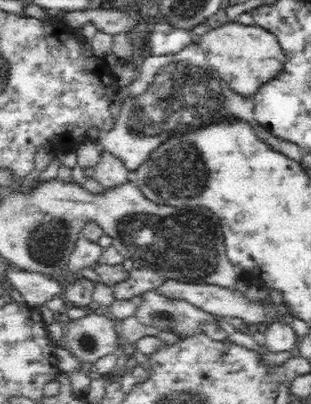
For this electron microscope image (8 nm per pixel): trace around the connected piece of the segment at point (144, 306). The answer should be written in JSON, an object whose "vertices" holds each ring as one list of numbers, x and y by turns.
{"vertices":[[155,290,143,293,134,300,137,307,135,307,135,320,143,327,151,327,161,333,173,333,177,340,195,337,205,333,205,329,209,325,217,325,224,320,223,317,213,315,207,311,203,311,190,305,183,300,176,300,173,298,165,297]]}

